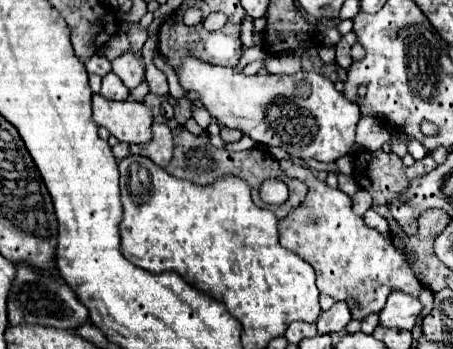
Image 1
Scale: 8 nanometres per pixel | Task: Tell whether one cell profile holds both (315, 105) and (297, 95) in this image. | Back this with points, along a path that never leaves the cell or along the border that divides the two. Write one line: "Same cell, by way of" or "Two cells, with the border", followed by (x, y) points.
Same cell, by way of (308, 104)

